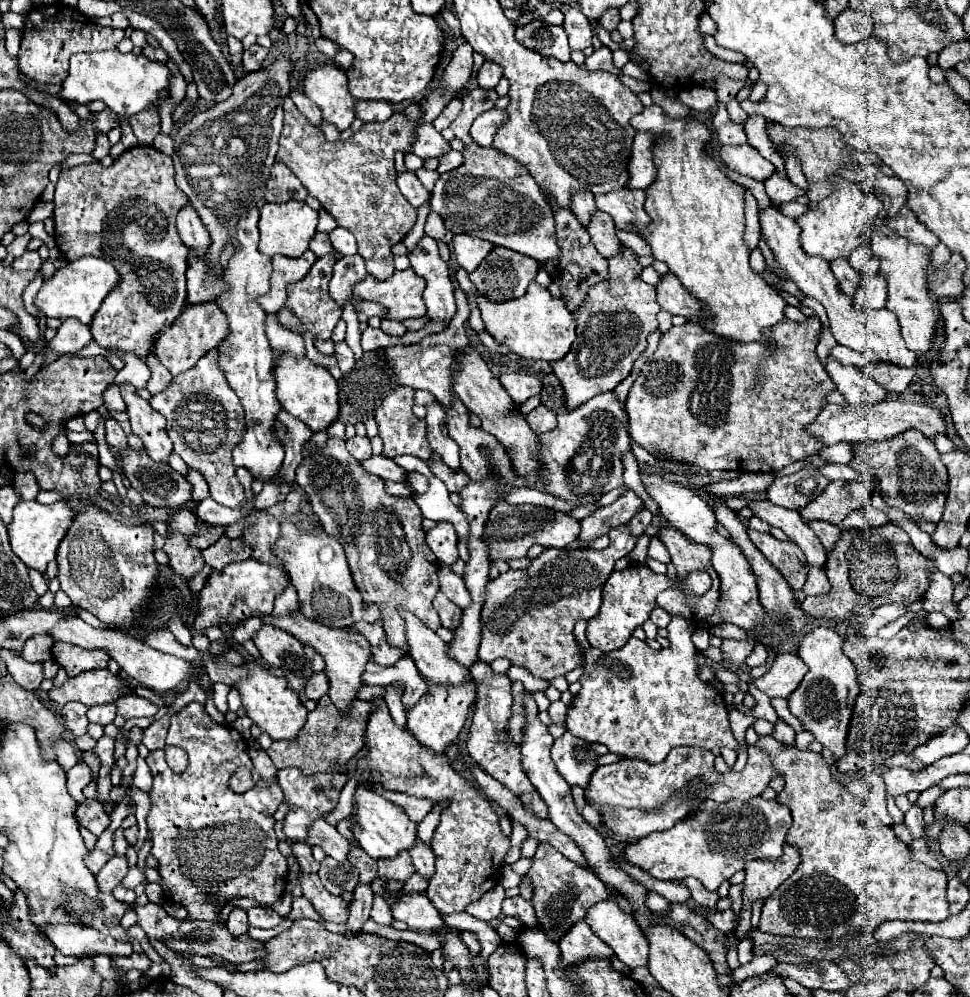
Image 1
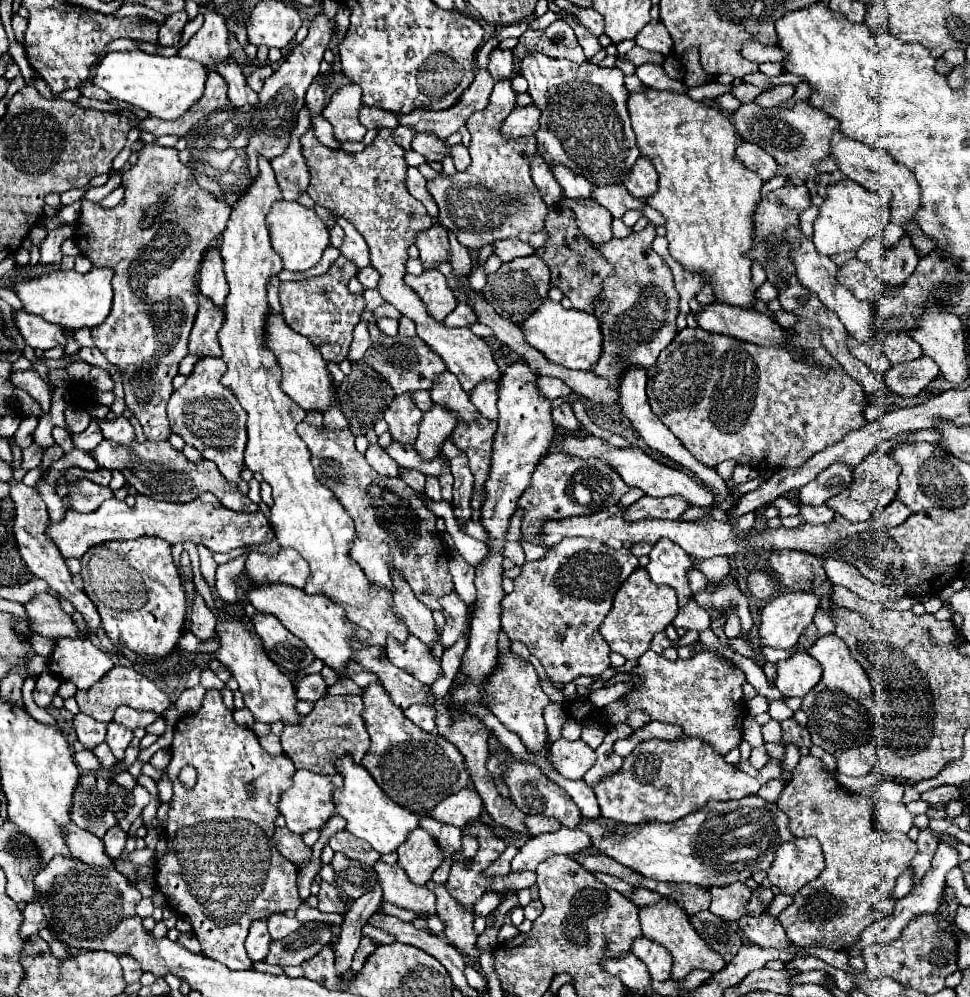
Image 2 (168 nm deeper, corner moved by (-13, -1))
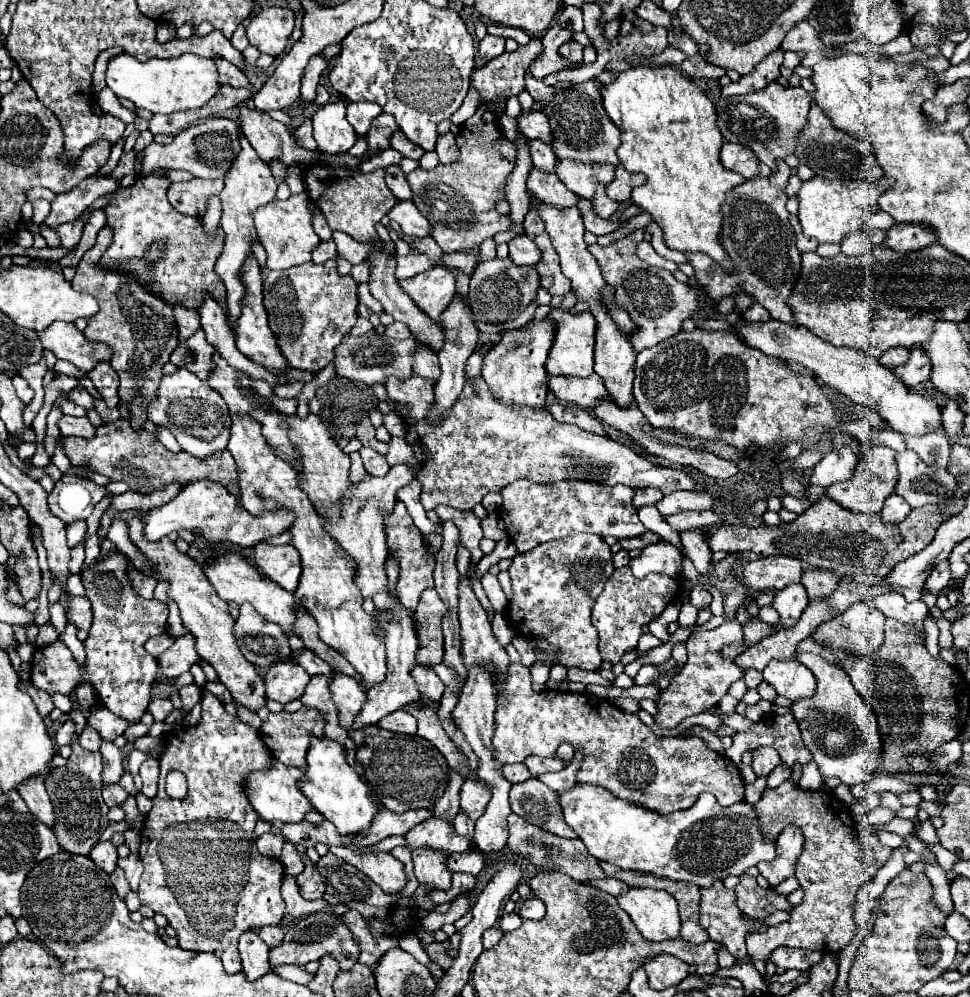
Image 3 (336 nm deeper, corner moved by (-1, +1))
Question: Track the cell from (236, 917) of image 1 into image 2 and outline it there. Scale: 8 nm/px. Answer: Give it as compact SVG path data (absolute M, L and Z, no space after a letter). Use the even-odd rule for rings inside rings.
M254 920L254 924L250 924L250 932L246 938L246 950L252 962L260 962L266 958L268 944L270 944L270 934L266 930L266 922Z

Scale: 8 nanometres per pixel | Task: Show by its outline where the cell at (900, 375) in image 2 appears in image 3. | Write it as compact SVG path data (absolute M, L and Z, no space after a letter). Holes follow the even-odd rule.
M914 348L910 358L908 358L908 364L894 368L894 374L902 382L906 382L906 386L912 388L912 386L928 380L930 378L930 370L932 370L932 366L930 366L930 360L926 358L926 352L920 350L920 348Z

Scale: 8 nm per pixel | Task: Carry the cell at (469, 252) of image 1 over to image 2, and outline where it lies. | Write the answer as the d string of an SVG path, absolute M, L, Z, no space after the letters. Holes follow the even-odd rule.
M496 240L494 242L494 256L498 256L502 262L510 262L518 256L530 256L534 254L534 248L520 240Z

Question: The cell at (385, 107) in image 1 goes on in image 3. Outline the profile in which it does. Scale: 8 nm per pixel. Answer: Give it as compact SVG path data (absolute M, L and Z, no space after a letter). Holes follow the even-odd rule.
M348 102L348 122L354 126L356 136L364 138L370 130L372 120L382 112L382 108L374 102Z

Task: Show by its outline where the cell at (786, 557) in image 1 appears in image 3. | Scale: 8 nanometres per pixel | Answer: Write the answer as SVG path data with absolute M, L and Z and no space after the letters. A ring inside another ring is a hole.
M768 556L744 566L744 582L750 592L778 592L792 582L800 582L802 562L788 556Z

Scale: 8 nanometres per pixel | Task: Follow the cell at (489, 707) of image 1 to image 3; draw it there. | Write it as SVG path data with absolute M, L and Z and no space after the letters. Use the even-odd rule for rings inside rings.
M540 780L514 784L510 790L510 806L514 814L526 818L530 824L536 824L562 838L576 838L574 830L570 830L562 818L558 792L550 790Z

